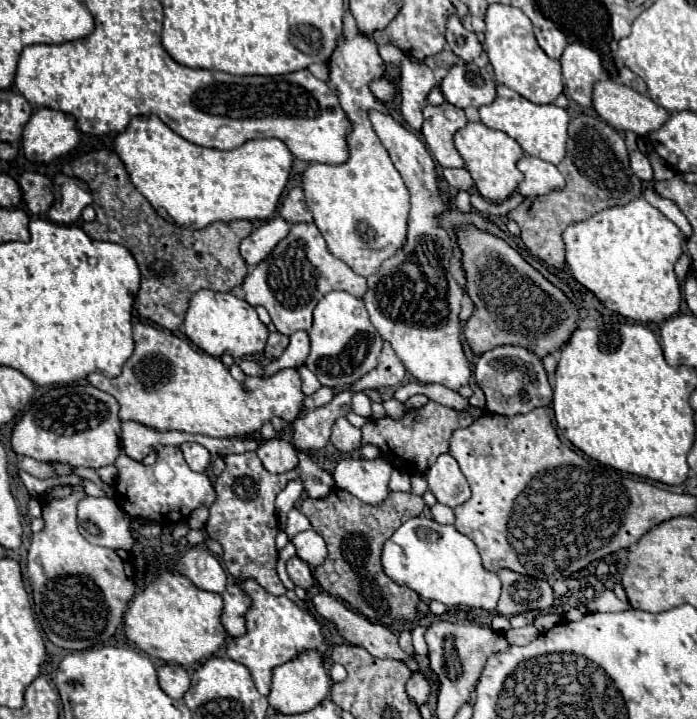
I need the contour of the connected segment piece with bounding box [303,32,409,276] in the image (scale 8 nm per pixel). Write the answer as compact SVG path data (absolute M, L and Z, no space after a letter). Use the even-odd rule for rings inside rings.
M357 32L351 40L339 36L337 48L329 58L329 70L341 108L351 122L351 132L347 134L349 160L337 166L319 162L309 164L303 174L305 202L313 212L315 224L323 234L329 252L357 274L371 276L379 270L385 258L393 256L403 246L409 216L409 190L369 120L369 110L383 110L383 114L389 114L389 108L377 100L369 88L373 80L385 76L385 62L373 40Z

